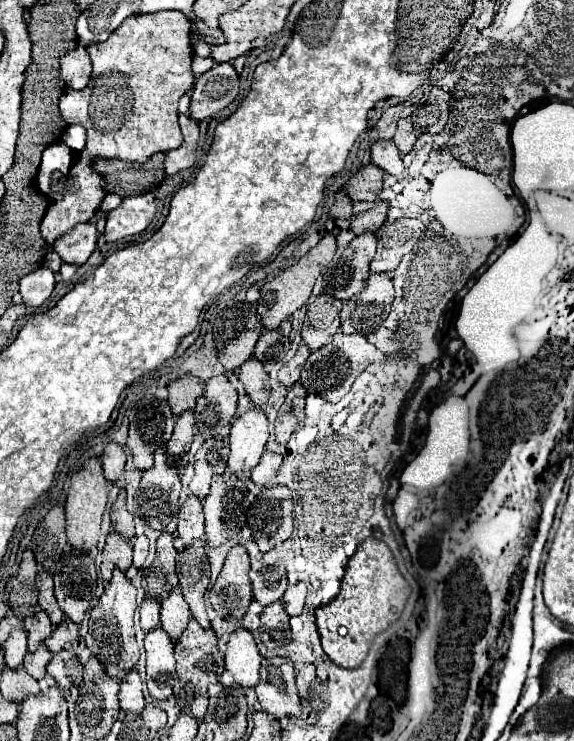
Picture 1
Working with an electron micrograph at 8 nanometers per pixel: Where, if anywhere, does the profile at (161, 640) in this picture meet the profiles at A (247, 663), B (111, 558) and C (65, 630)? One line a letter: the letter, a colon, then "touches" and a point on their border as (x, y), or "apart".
A: apart
B: apart
C: apart

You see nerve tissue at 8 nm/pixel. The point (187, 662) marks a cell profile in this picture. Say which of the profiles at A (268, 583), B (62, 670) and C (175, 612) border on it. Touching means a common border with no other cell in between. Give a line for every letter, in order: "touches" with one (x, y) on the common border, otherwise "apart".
A: apart
B: apart
C: touches (183, 629)

